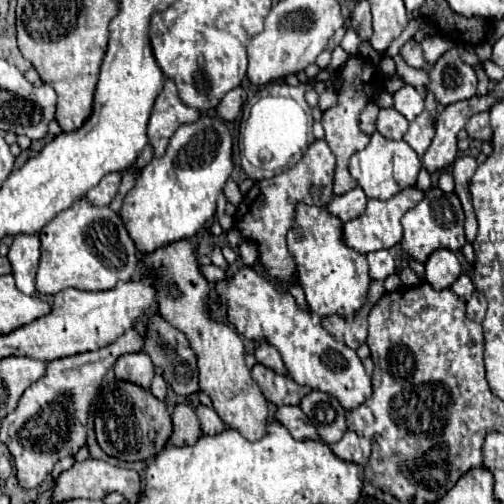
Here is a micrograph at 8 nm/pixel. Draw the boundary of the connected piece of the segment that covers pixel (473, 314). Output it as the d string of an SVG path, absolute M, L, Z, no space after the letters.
M475 291L475 293L471 295L471 299L467 301L467 317L469 317L471 321L481 323L483 317L485 317L485 311L487 311L487 299L483 297L483 293Z

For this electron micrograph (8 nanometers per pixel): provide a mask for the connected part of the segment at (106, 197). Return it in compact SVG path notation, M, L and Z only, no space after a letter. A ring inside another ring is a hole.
M109 173L93 189L89 189L83 197L91 205L109 205L119 189L119 183L121 183L121 173Z

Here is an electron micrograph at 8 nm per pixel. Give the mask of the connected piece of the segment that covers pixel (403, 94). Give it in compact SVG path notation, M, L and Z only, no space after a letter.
M405 85L403 89L399 89L393 95L393 99L395 99L395 109L399 109L399 113L407 117L407 121L413 121L423 111L423 97L411 85Z

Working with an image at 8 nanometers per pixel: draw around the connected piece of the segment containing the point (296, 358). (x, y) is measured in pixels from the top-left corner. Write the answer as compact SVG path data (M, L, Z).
M245 267L231 279L219 281L217 293L227 303L227 317L235 329L255 343L271 343L283 357L289 377L311 389L333 395L345 411L359 407L373 393L371 377L353 349L335 341L321 325L321 315L305 313L295 305L295 299L273 279L265 279Z

